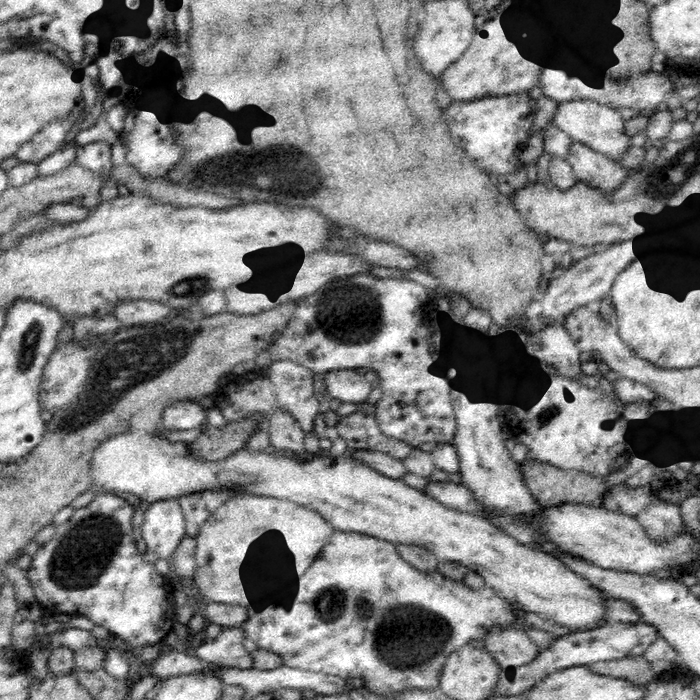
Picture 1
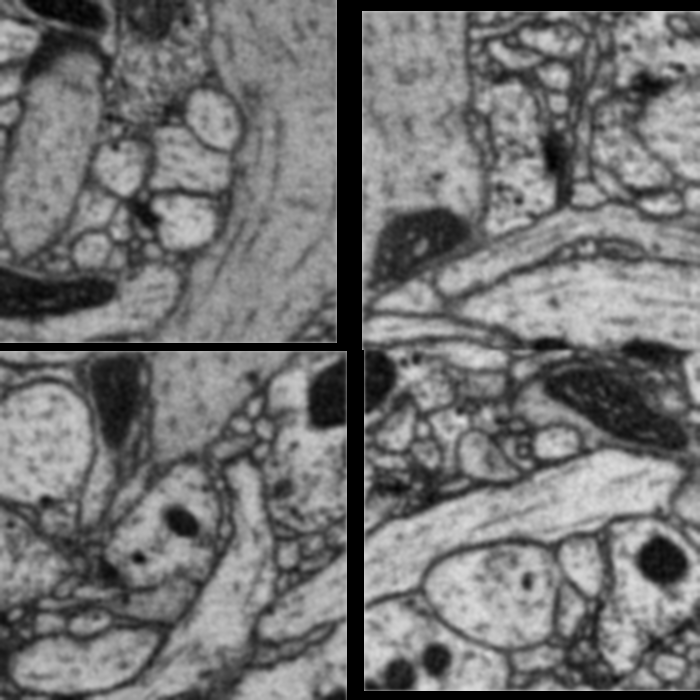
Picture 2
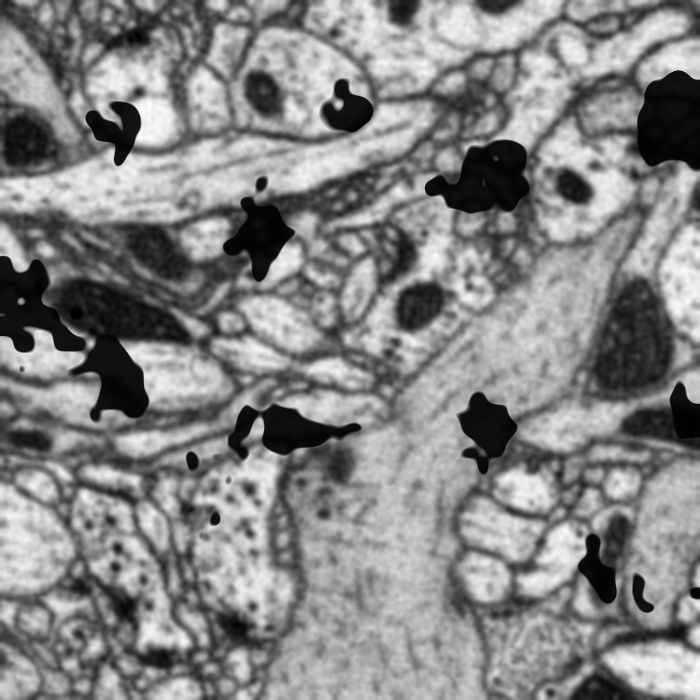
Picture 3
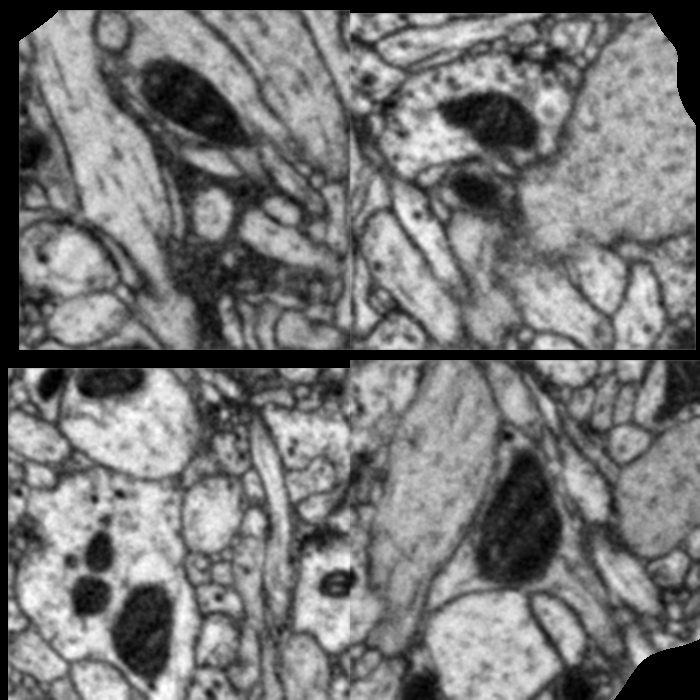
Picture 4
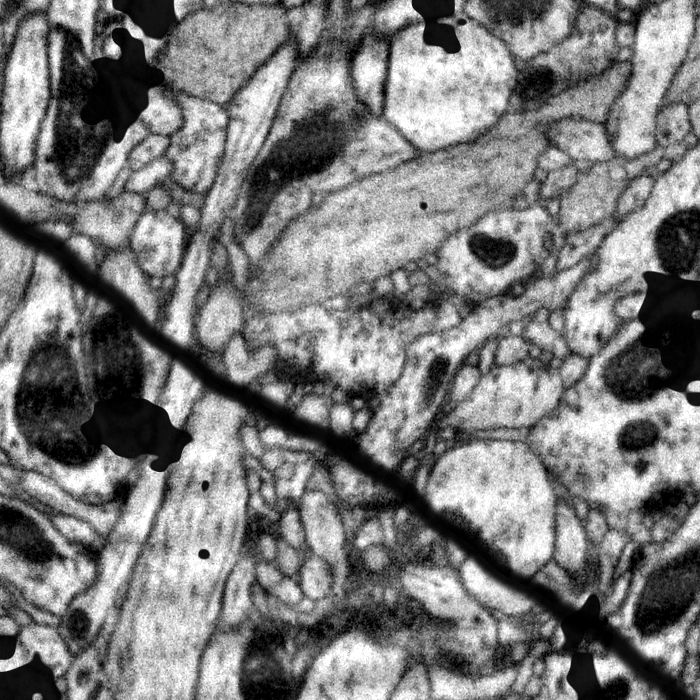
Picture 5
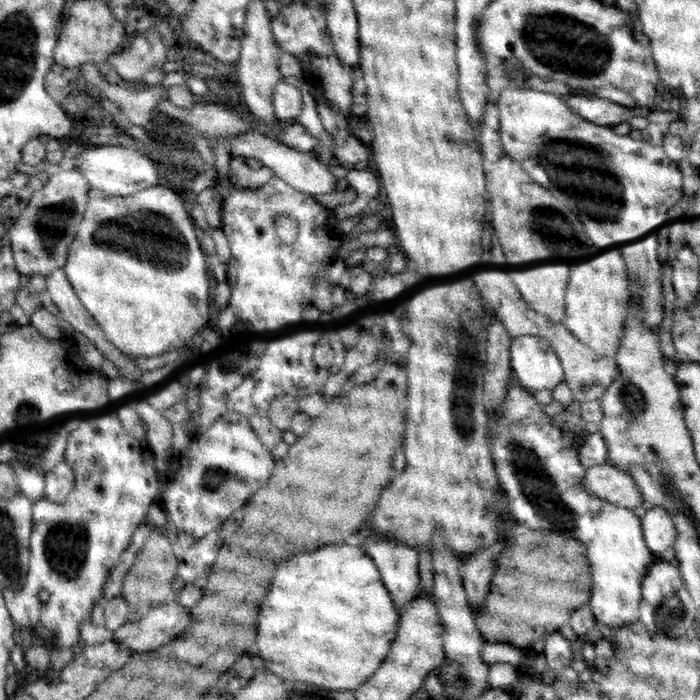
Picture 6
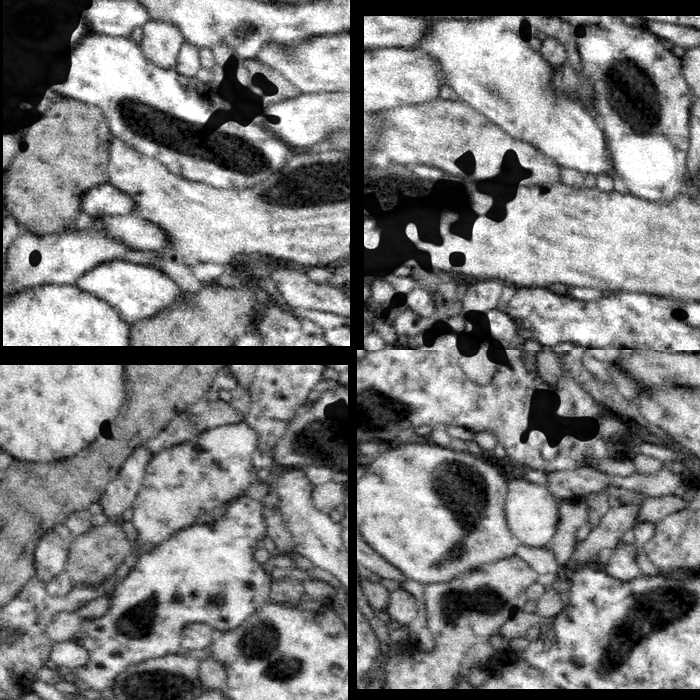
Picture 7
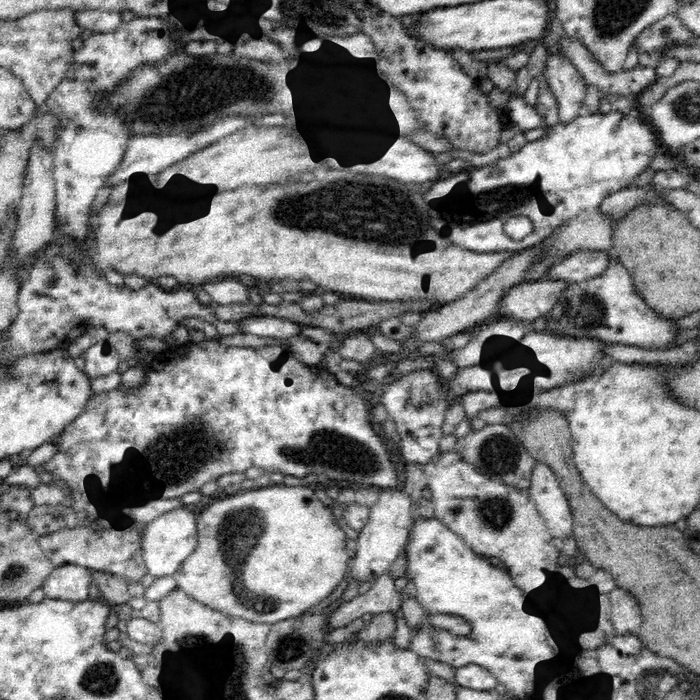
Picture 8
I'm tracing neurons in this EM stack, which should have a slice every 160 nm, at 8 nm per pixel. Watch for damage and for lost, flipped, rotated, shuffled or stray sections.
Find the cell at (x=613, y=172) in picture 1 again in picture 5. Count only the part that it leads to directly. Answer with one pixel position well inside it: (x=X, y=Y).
(x=164, y=116)

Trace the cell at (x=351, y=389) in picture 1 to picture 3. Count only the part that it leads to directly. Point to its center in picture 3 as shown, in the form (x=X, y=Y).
(x=361, y=281)

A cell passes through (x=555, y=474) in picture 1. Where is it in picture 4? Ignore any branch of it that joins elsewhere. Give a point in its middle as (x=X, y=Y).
(x=304, y=673)

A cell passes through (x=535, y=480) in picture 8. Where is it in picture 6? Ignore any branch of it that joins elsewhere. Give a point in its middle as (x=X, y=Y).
(x=193, y=565)

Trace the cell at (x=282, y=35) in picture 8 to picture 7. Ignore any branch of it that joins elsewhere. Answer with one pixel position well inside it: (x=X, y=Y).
(x=206, y=15)

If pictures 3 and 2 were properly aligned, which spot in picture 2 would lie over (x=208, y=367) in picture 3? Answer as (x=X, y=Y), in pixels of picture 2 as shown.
(x=549, y=322)

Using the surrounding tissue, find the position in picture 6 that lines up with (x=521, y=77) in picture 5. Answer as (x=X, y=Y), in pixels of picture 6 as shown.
(x=268, y=659)

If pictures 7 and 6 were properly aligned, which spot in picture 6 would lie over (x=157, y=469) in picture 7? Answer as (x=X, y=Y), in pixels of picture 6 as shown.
(x=220, y=509)

